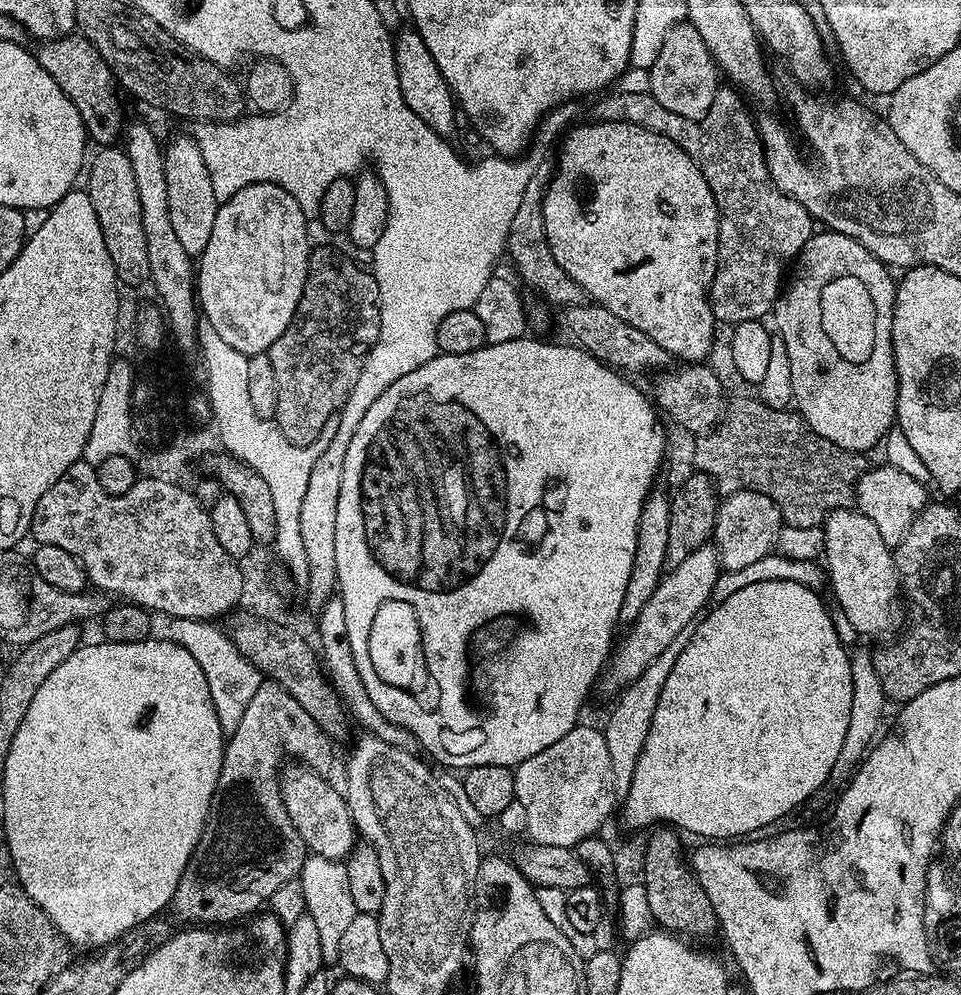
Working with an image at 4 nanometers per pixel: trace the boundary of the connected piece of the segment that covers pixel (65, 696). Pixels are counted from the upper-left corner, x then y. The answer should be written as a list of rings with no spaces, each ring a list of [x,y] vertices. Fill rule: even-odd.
[[[155,638],[134,642],[133,644],[99,643],[85,643],[77,648],[74,654],[70,654],[70,658],[66,658],[66,662],[62,662],[58,666],[58,670],[54,670],[54,674],[50,674],[50,678],[46,678],[46,682],[42,682],[42,686],[38,686],[38,694],[34,694],[34,702],[30,702],[30,710],[26,710],[26,718],[22,718],[22,726],[18,726],[18,734],[14,734],[10,754],[6,754],[6,762],[2,765],[2,772],[4,772],[4,832],[2,832],[2,838],[8,843],[16,877],[20,880],[20,885],[26,890],[28,897],[51,918],[57,933],[63,936],[69,945],[76,947],[77,944],[80,948],[94,948],[93,950],[115,945],[125,933],[131,931],[134,927],[138,927],[142,922],[159,917],[163,913],[160,911],[171,905],[174,890],[190,862],[192,851],[196,849],[200,841],[200,835],[210,810],[210,802],[214,798],[214,790],[218,786],[226,743],[226,734],[222,730],[222,726],[218,726],[218,714],[214,714],[214,702],[210,698],[210,686],[206,682],[206,674],[202,674],[202,666],[198,666],[198,662],[194,658],[194,654],[190,654],[190,650],[182,650],[182,646],[178,646],[169,640],[157,640]]]

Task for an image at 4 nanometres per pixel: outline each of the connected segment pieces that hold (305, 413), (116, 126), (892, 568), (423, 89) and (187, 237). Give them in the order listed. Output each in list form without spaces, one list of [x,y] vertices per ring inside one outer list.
[[[313,247],[308,253],[308,273],[302,298],[296,307],[290,326],[266,355],[274,370],[274,382],[278,386],[278,406],[274,417],[276,425],[298,446],[306,446],[322,434],[322,426],[339,413],[350,390],[358,383],[358,374],[380,333],[380,295],[376,278],[367,267],[360,267],[347,251],[335,252],[332,248]]]
[[[83,34],[45,40],[35,47],[34,55],[42,70],[46,70],[46,74],[50,74],[54,82],[58,82],[58,86],[74,102],[84,123],[87,139],[91,143],[93,140],[96,146],[115,145],[118,137],[125,131],[126,119],[124,120],[124,108],[120,105],[121,93],[118,91],[116,78],[109,64],[100,57],[100,51]]]
[[[852,506],[829,512],[822,527],[822,560],[826,565],[826,580],[827,583],[828,580],[832,583],[836,604],[844,611],[849,626],[864,636],[895,637],[901,631],[902,600],[900,580],[896,577],[896,563],[892,557],[893,549],[888,548],[886,542],[882,542],[882,534],[878,534],[874,522],[870,522],[870,518],[866,518]]]
[[[406,28],[397,33],[393,48],[395,50],[395,66],[398,70],[399,88],[402,90],[403,101],[406,102],[418,118],[430,126],[435,133],[442,137],[451,137],[456,128],[458,106],[455,96],[441,76],[433,55],[427,50],[426,44],[414,28]]]
[[[191,135],[174,137],[164,148],[164,166],[166,168],[166,194],[170,205],[170,223],[178,233],[178,239],[182,241],[186,254],[198,258],[202,250],[206,250],[206,245],[210,242],[210,234],[214,231],[218,199],[214,194],[210,172],[206,168],[206,162],[203,161],[202,152],[195,139]]]

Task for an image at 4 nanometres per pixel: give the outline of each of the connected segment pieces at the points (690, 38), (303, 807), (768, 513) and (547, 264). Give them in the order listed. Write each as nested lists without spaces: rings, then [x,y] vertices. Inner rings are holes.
[[[687,22],[676,24],[666,34],[662,42],[662,50],[658,50],[658,58],[647,69],[650,78],[650,92],[652,96],[670,114],[682,114],[682,118],[700,120],[710,110],[716,97],[718,87],[718,69],[706,42],[702,42],[702,34],[694,30],[694,26]]]
[[[285,763],[280,773],[282,802],[286,802],[286,814],[290,814],[290,822],[294,822],[298,834],[302,834],[305,849],[309,853],[344,862],[358,843],[358,833],[345,793],[336,792],[335,786],[327,784],[320,776],[323,775],[317,769],[306,764]]]
[[[749,488],[727,493],[719,501],[716,525],[712,531],[714,547],[720,554],[721,569],[726,572],[742,570],[758,562],[758,558],[769,555],[777,547],[781,527],[780,508],[766,494],[751,492]]]
[[[544,160],[535,161],[536,169],[530,178],[530,186],[526,186],[526,194],[522,194],[522,202],[518,202],[518,211],[514,214],[514,222],[510,222],[510,234],[506,245],[507,259],[512,259],[516,272],[541,296],[552,304],[567,306],[577,303],[582,293],[578,285],[568,277],[566,270],[554,262],[554,254],[544,237],[544,219],[542,218],[542,206],[544,205],[544,189],[548,181],[552,179],[554,171],[551,163]]]

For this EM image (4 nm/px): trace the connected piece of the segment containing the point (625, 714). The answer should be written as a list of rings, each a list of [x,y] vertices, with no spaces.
[[[696,624],[686,626],[670,641],[670,646],[642,670],[642,674],[633,684],[619,693],[616,705],[608,716],[608,721],[602,724],[606,738],[606,750],[610,750],[610,766],[614,773],[614,790],[617,797],[627,796],[630,782],[634,778],[634,766],[638,766],[638,758],[642,754],[642,746],[646,746],[646,734],[650,734],[650,722],[654,718],[654,706],[658,706],[658,694],[662,694],[662,686],[666,686],[666,678],[670,670],[674,670],[674,662],[678,662],[678,654],[686,650],[686,642],[694,634]]]

